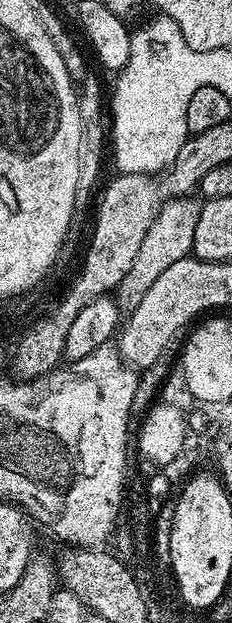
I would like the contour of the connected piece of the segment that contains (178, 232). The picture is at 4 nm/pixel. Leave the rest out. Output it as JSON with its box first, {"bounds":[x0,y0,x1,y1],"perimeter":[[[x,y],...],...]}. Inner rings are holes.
{"bounds":[119,197,199,305],"perimeter":[[[174,197],[161,205],[161,211],[155,217],[151,229],[147,229],[147,237],[143,237],[143,245],[139,245],[139,257],[135,257],[135,265],[123,277],[119,288],[119,299],[122,304],[136,305],[151,289],[155,277],[167,269],[167,265],[175,265],[175,261],[186,258],[192,252],[193,238],[195,237],[195,221],[199,210],[189,197]],[[125,302],[125,303],[124,303]]]}

